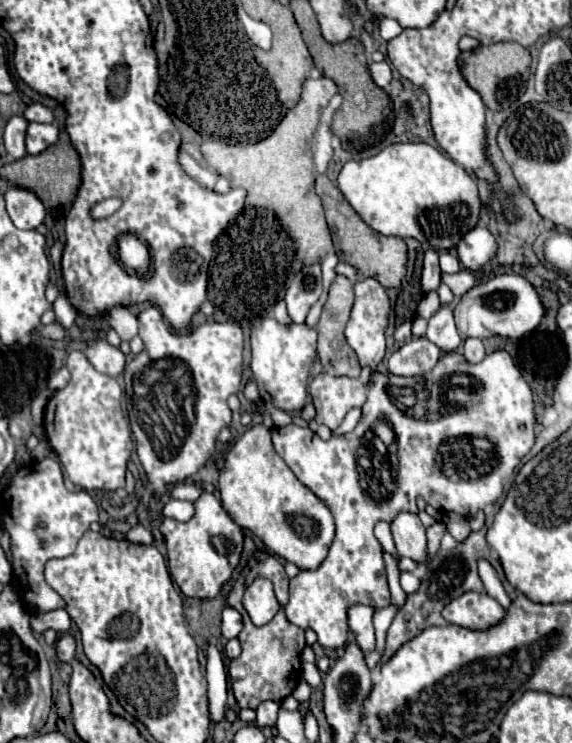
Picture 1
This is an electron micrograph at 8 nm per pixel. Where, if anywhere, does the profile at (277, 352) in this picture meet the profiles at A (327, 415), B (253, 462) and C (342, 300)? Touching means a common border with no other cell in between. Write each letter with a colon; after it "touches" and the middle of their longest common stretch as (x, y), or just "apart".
A: touches (307, 387)
B: apart
C: touches (317, 343)

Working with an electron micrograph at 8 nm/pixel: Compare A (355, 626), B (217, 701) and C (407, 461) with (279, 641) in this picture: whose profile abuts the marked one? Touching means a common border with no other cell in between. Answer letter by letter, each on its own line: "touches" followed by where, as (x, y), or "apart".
A: apart
B: touches (227, 674)
C: touches (290, 621)

